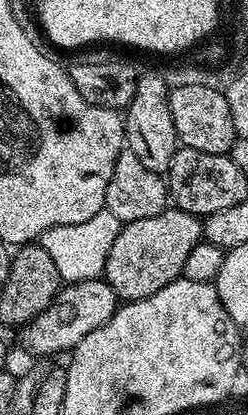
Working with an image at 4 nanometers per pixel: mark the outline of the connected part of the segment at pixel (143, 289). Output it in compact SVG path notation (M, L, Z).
M170 206L164 212L155 214L155 218L139 218L139 222L124 225L110 253L105 258L103 279L115 290L118 301L128 302L142 300L167 286L171 282L182 279L183 262L187 262L187 254L195 250L195 246L203 239L203 224L200 219L184 212L182 208Z

